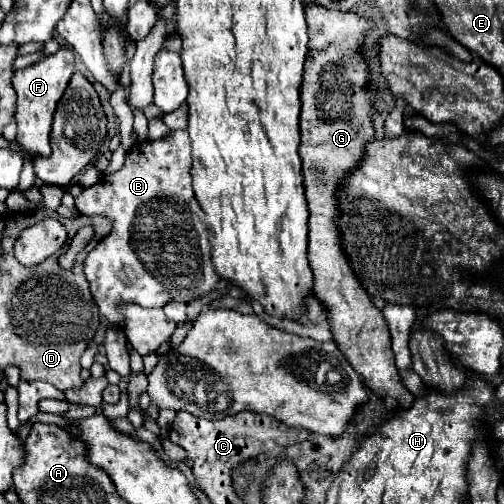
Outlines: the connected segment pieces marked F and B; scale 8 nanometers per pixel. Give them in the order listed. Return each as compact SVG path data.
M61 47L55 55L43 57L39 63L19 69L13 75L13 89L17 93L17 109L15 109L15 123L17 123L17 143L21 151L33 159L35 155L47 157L51 153L49 147L49 133L53 125L53 113L57 109L57 103L75 73L75 55L71 49Z
M171 131L167 139L143 141L131 147L125 155L125 165L119 171L75 197L75 207L83 215L103 215L113 221L113 231L87 255L85 275L99 311L107 315L109 323L115 327L121 327L125 321L125 317L115 317L115 307L119 305L135 303L141 307L165 307L173 299L183 299L187 303L211 293L221 281L211 263L209 235L203 221L205 213L193 195L191 161L191 141L187 131Z

